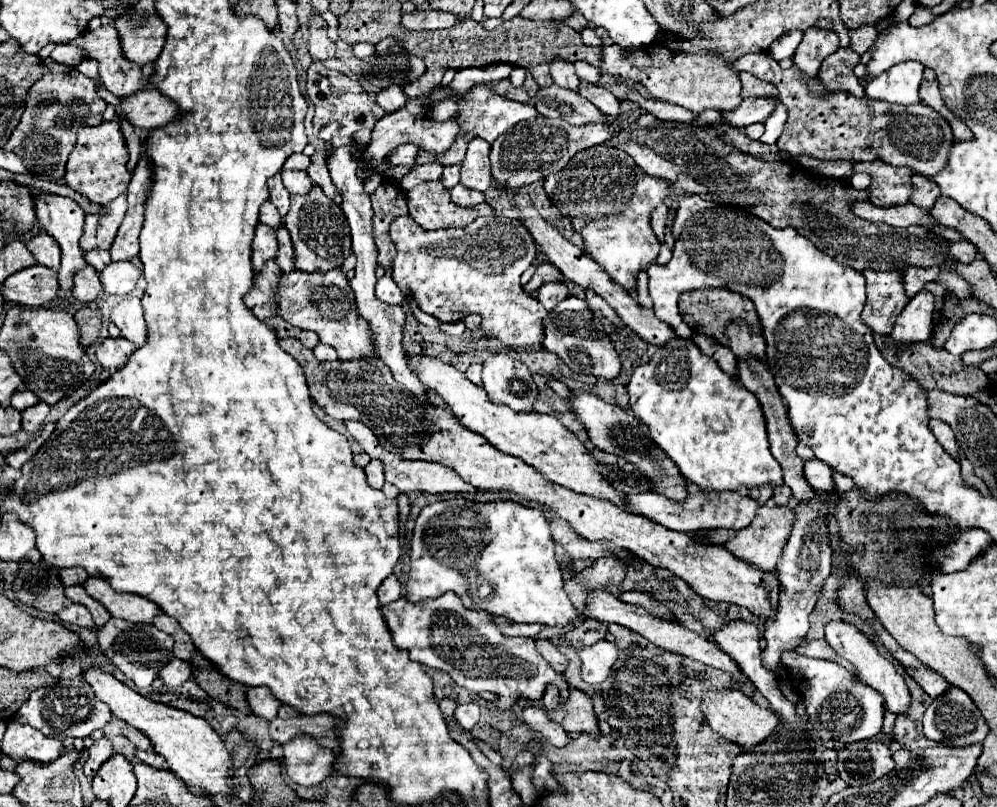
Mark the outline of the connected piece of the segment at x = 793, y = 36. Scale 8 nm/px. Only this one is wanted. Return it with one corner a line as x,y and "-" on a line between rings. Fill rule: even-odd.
791,32
791,34
785,34
783,38
779,38
773,46
771,46
771,50
769,50
769,54
777,60
777,62
781,62
781,60
785,60
785,58
791,58
793,54
795,54
795,50
797,50
797,46
801,44
801,38
803,38
803,32

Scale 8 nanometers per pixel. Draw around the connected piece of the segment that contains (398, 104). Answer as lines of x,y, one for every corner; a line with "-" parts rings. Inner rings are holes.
389,86
389,88
383,88
379,94
377,94
377,104
385,108
385,112
395,112
399,108
403,108
407,102
407,96
403,94
401,86

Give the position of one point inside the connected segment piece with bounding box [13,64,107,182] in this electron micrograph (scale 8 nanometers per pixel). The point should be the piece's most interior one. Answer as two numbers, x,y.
65,100

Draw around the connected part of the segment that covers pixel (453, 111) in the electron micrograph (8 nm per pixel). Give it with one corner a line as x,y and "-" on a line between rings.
479,84
479,86
473,86
465,94
451,94
449,98
443,98
443,100
433,102
433,106
429,108
429,116
433,120
437,120
437,122
443,122
443,120
449,120
451,116
455,116
455,120
459,124
459,134
457,134
457,140
451,144
451,148
447,152
443,152
443,154
429,154
429,152
423,152
421,150
419,152
419,158
415,160
415,164
425,164
425,162
439,160
443,166
451,166
451,164
461,164
463,162
467,144
473,138
479,136
479,138
483,138
487,142
495,142
501,134
505,134
517,122
535,118
537,116
537,110
533,106
529,106
529,104
521,104
521,102
513,102
509,98
497,96
489,86

